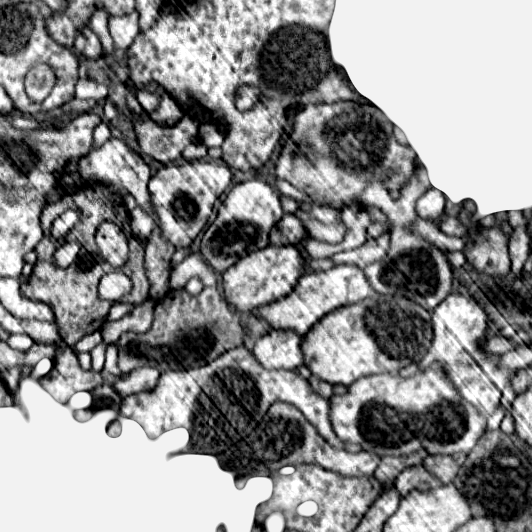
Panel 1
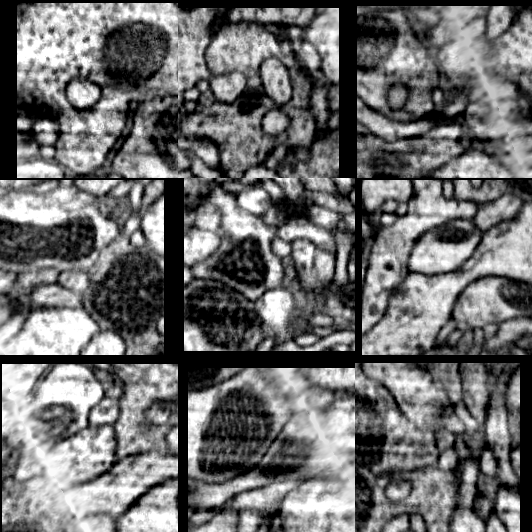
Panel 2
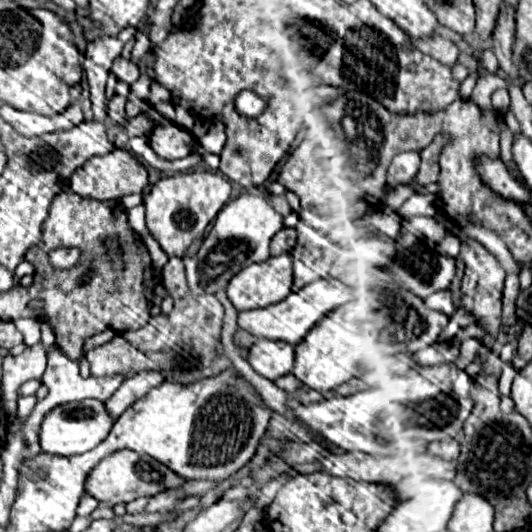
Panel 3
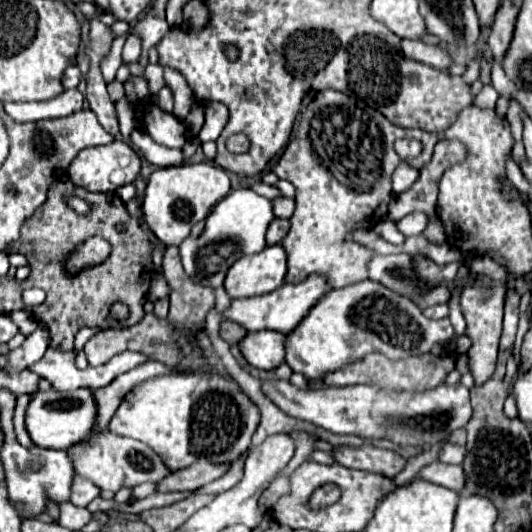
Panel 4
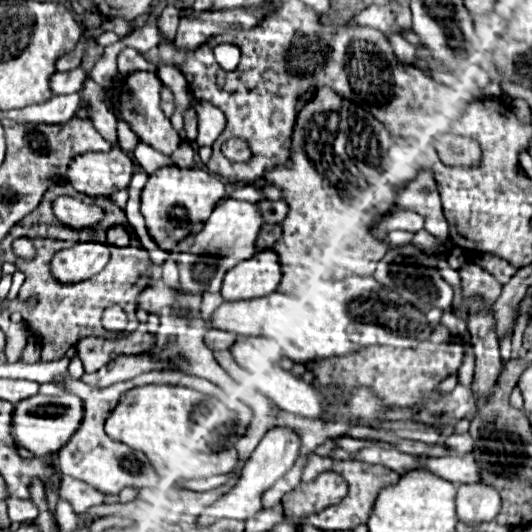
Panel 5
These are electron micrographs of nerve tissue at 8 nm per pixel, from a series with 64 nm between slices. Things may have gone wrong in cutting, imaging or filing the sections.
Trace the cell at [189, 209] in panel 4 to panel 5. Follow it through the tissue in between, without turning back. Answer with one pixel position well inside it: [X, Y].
[173, 200]

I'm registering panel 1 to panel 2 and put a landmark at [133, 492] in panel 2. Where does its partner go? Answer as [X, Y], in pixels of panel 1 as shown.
[312, 311]

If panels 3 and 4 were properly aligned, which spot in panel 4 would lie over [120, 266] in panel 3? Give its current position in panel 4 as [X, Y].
[118, 257]

